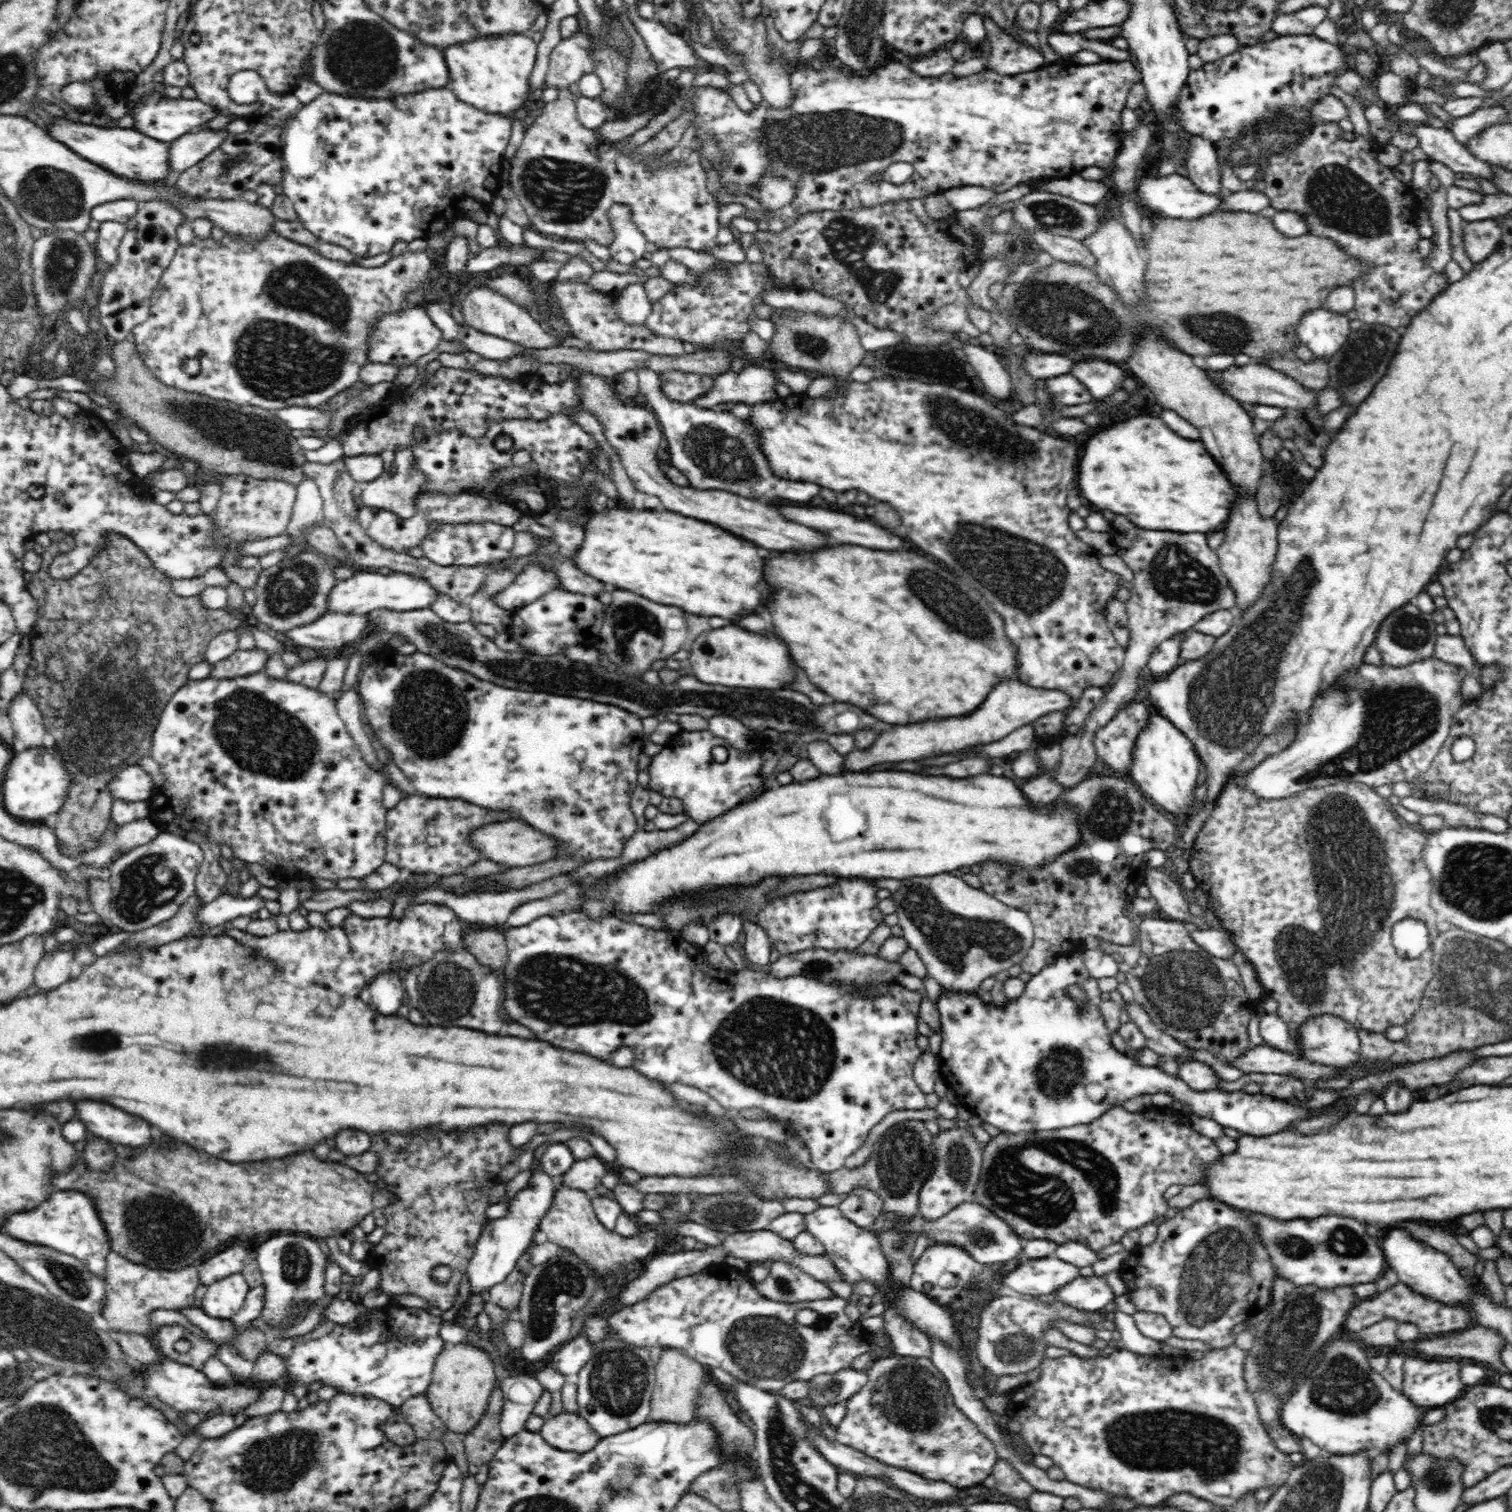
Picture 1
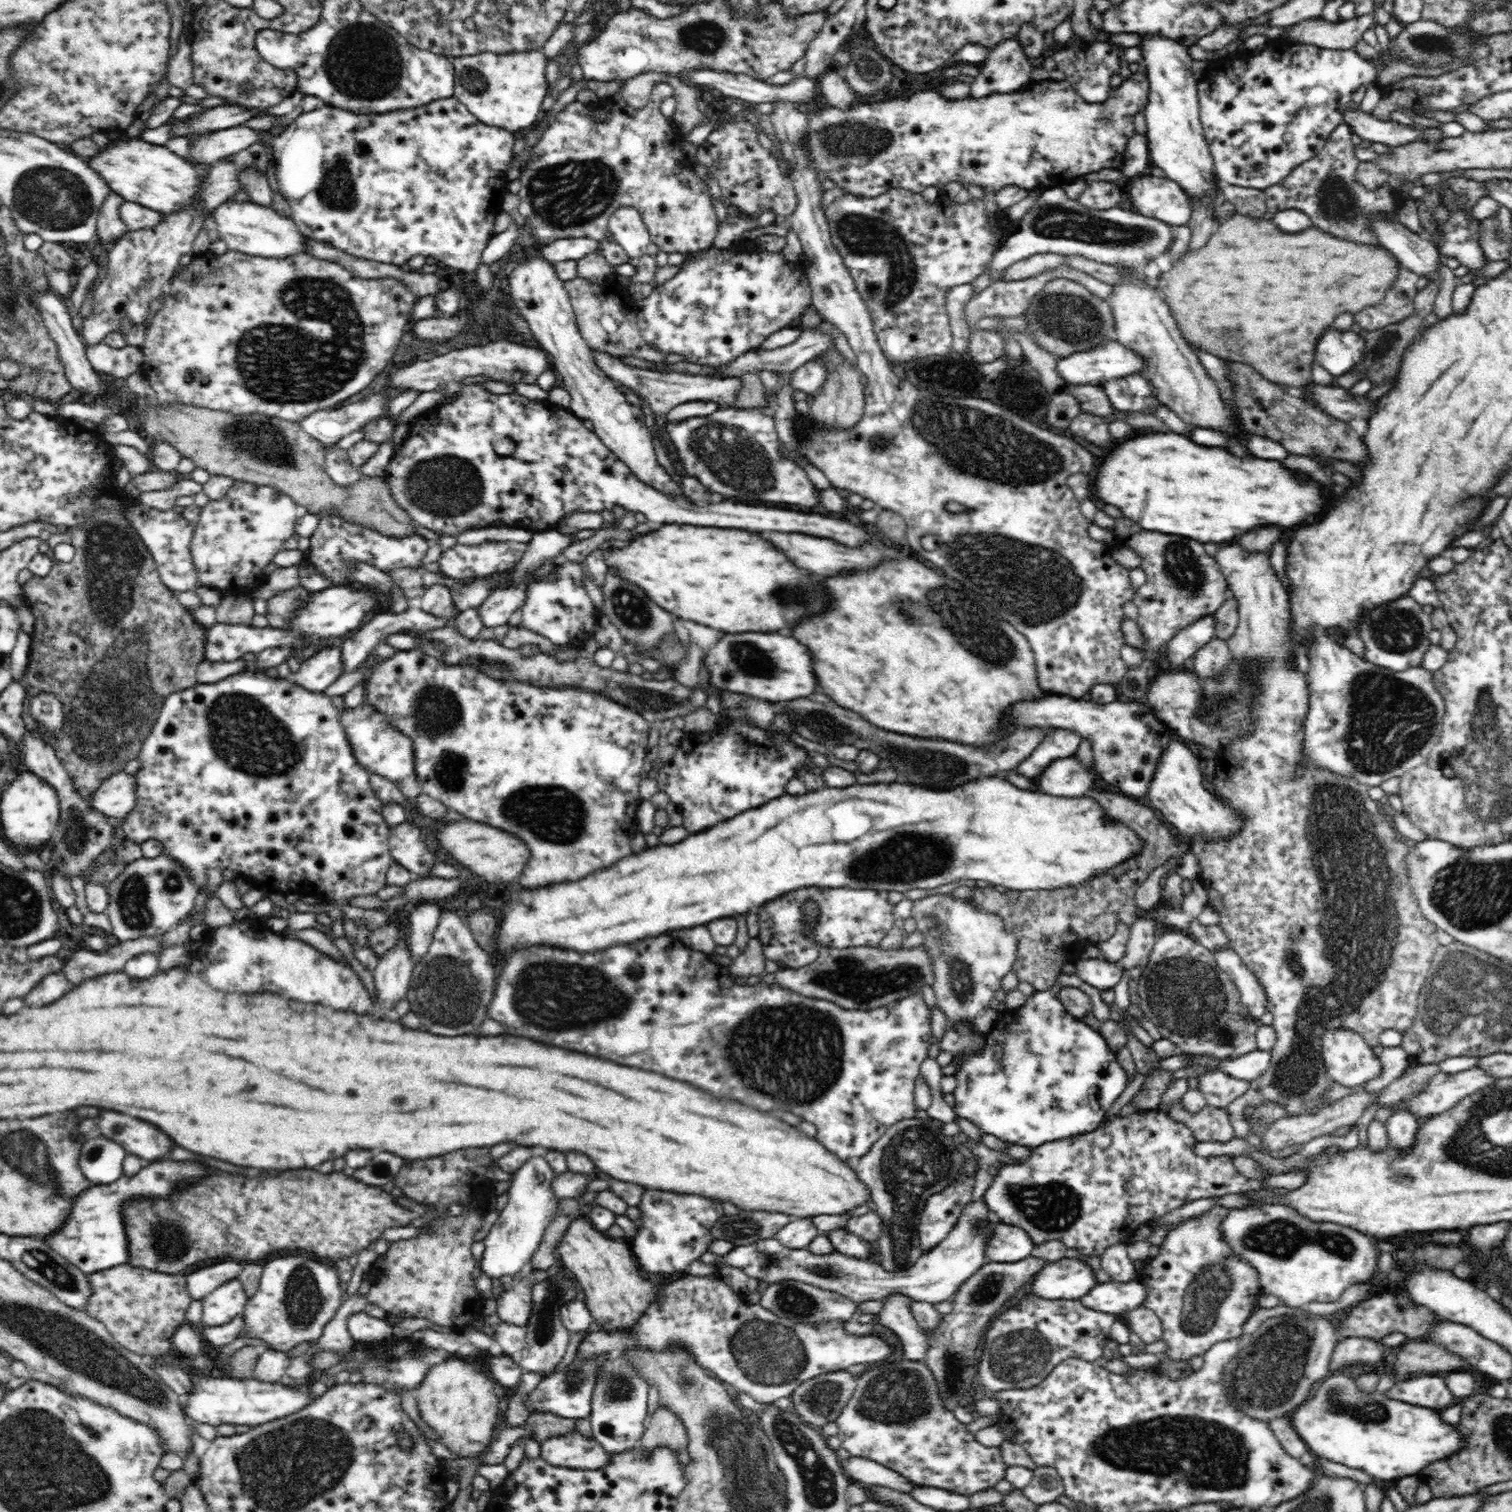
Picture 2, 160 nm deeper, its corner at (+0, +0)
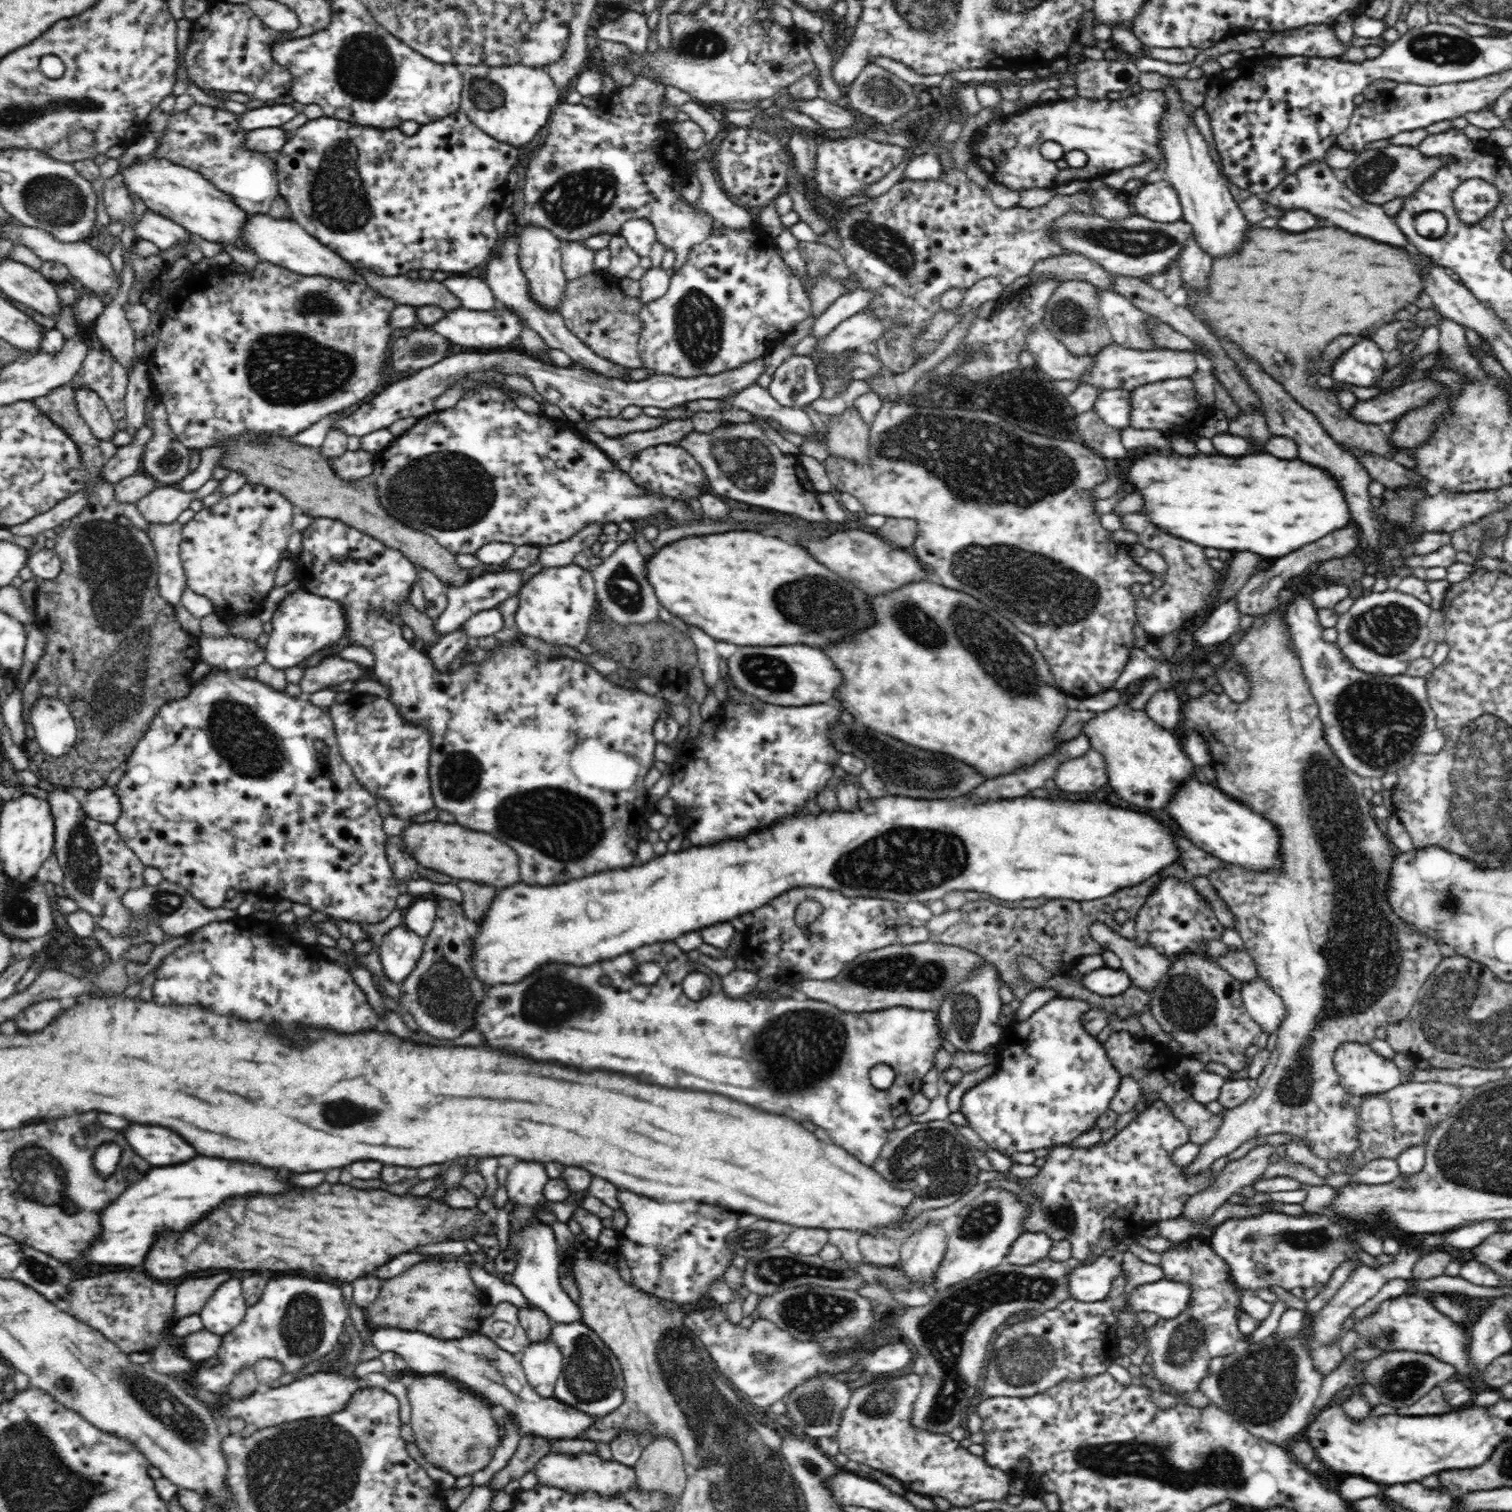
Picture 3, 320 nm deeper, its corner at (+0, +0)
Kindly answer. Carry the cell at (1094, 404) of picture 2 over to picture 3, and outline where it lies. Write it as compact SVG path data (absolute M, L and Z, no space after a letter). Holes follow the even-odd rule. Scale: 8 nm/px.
M1101 389L1093 404L1093 410L1112 430L1118 431L1130 426L1130 391Z

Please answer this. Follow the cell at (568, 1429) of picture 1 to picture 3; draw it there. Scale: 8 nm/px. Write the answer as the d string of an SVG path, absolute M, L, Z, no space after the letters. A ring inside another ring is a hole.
M548 1452L537 1463L533 1469L537 1481L542 1486L555 1486L560 1490L567 1490L572 1494L582 1492L597 1492L600 1496L616 1496L622 1492L628 1492L637 1483L635 1469L624 1466L615 1460L600 1458L596 1454L556 1454Z

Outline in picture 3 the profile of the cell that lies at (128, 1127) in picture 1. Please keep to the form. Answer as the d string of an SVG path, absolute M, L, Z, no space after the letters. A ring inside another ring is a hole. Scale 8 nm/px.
M132 1124L123 1135L134 1152L153 1168L188 1162L196 1156L196 1150L168 1128Z

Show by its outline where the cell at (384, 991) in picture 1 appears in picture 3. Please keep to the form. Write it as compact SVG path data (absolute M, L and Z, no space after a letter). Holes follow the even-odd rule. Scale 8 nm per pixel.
M396 926L382 937L378 954L388 980L401 983L408 978L422 954L423 942L422 936L406 926Z

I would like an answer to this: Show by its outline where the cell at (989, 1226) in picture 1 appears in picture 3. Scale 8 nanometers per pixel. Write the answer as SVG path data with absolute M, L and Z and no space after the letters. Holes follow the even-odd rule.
M1024 1232L1018 1236L1018 1240L1010 1246L1006 1258L1011 1264L1017 1266L1029 1266L1042 1258L1048 1257L1052 1248L1052 1238L1043 1232Z

